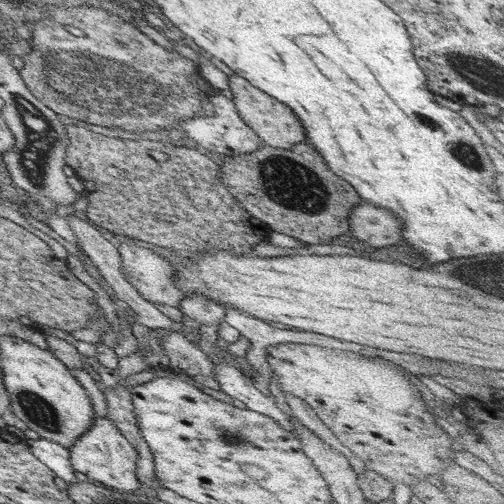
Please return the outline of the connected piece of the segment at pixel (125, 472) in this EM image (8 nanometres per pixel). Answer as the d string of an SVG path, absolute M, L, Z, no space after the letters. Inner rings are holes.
M96 416L92 428L81 436L74 447L69 449L69 453L70 462L75 470L86 474L90 480L124 492L141 491L136 476L137 451L108 416Z

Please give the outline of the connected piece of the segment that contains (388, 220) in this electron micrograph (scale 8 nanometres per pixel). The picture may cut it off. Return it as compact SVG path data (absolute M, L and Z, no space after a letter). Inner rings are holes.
M363 201L350 213L350 228L347 238L358 238L374 248L384 248L402 243L404 224L396 214Z

